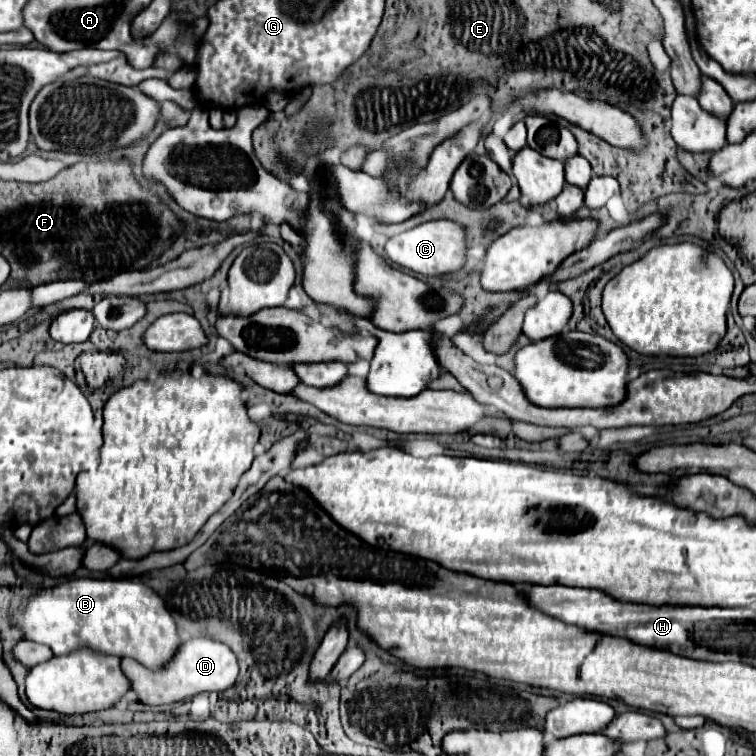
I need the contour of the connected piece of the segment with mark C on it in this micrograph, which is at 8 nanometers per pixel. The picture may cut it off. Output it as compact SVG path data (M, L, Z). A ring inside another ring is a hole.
M441 219L441 221L427 221L421 223L415 229L409 229L397 237L391 237L385 245L385 251L389 255L389 259L393 263L397 263L399 267L411 269L415 273L421 273L425 277L437 277L437 275L445 275L445 273L455 273L459 269L463 269L465 265L465 227L449 221L449 219Z

